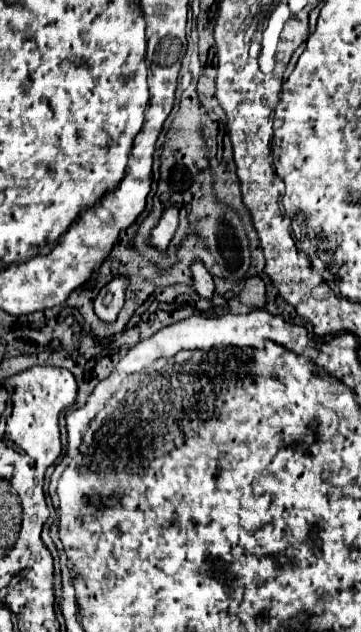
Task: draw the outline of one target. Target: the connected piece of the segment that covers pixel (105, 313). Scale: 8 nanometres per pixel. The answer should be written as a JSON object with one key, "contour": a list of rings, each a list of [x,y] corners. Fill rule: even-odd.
{"contour":[[[117,275],[111,279],[95,297],[95,313],[105,323],[111,323],[117,319],[123,303],[125,303],[125,289],[129,285],[129,279],[123,275]]]}

